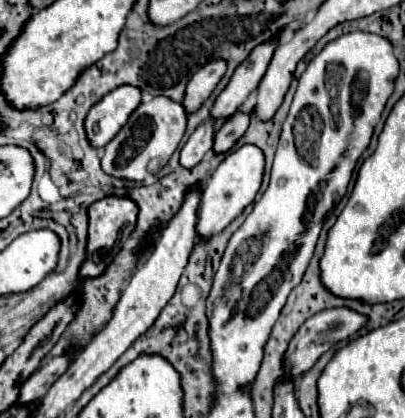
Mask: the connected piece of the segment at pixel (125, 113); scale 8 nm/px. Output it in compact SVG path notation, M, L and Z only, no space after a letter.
M119 86L117 90L103 96L85 118L87 140L93 148L103 148L121 126L127 122L129 114L139 106L141 90L135 86Z

